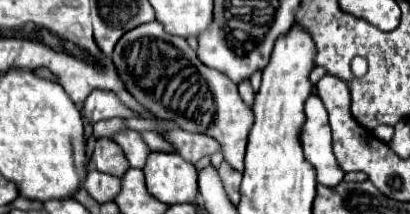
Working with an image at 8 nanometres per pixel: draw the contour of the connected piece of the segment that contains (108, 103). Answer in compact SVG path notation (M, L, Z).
M93 90L83 106L83 116L89 124L95 124L99 120L107 120L107 118L133 118L135 114L131 114L131 110L123 108L119 104L119 98L115 98L115 94L107 94L103 90Z

